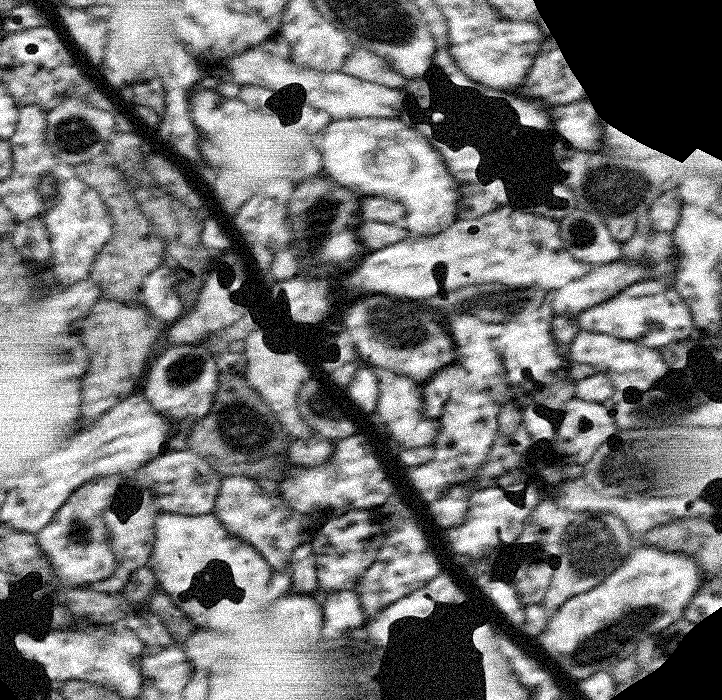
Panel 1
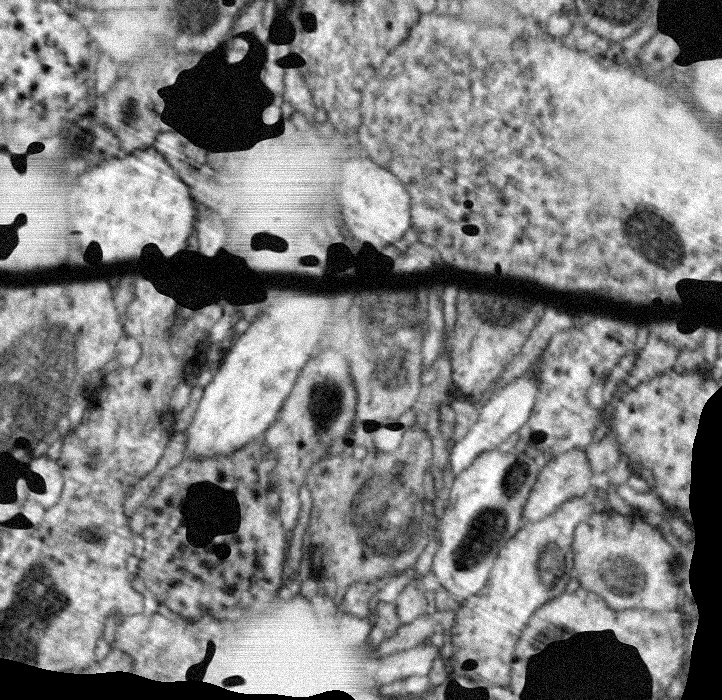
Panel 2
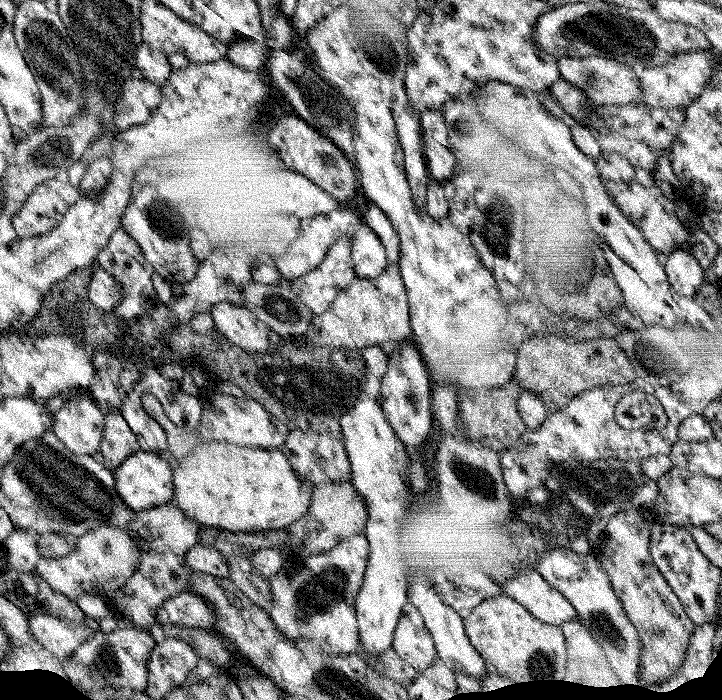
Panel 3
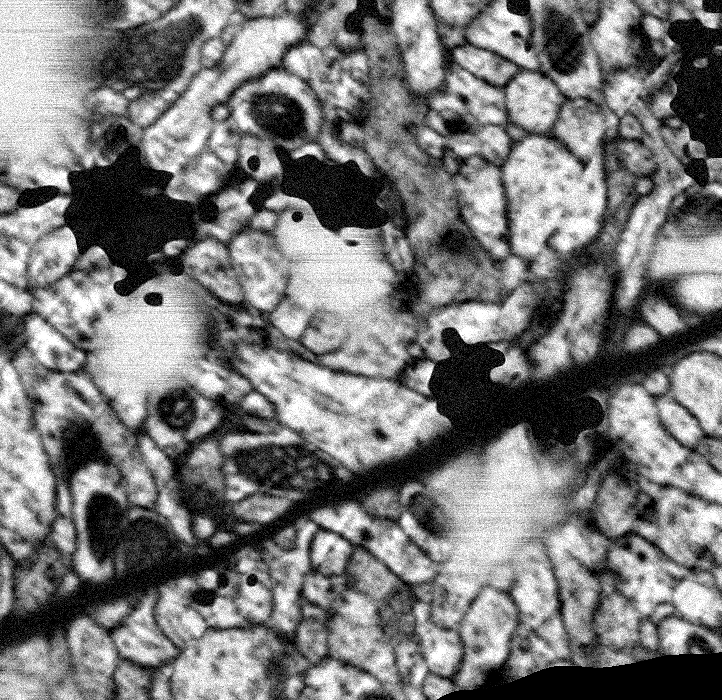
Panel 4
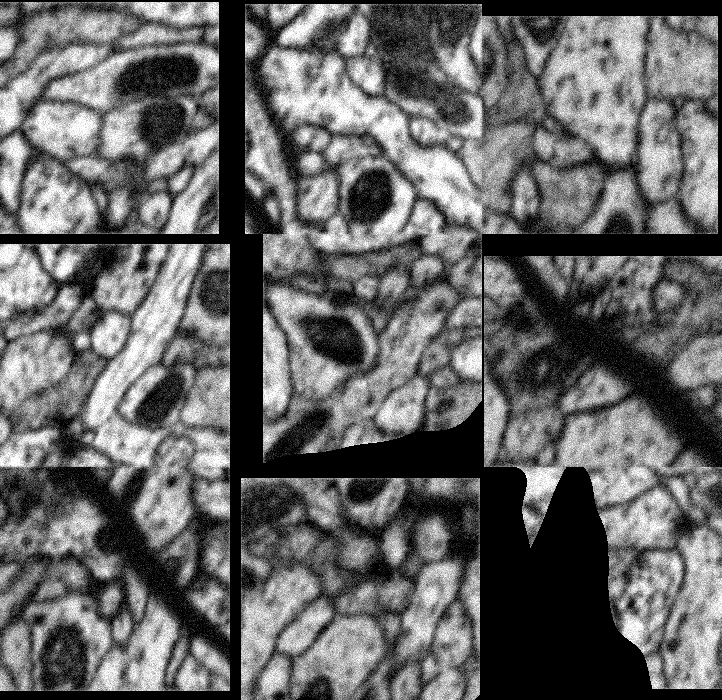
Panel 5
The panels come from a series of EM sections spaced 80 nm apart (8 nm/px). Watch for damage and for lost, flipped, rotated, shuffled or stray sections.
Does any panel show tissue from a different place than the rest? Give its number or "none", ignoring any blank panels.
2

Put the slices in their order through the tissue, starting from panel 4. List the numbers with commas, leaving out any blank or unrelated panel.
4, 5, 3, 1

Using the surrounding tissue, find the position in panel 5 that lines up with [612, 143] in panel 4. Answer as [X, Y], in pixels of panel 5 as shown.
[406, 249]

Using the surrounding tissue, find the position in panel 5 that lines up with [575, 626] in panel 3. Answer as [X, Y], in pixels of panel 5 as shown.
[282, 658]

